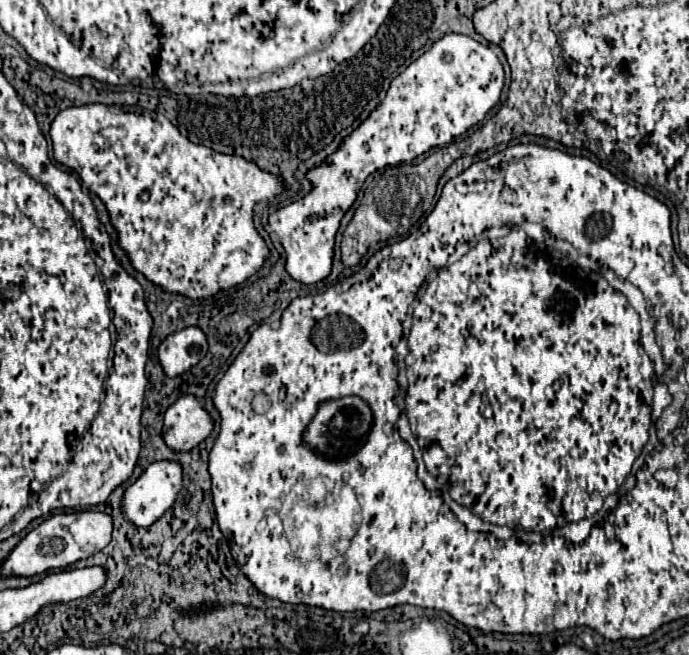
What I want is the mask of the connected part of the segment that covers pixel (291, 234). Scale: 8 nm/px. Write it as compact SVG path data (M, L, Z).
M445 34L441 40L433 44L423 56L419 56L413 64L409 64L389 86L385 98L377 104L377 108L343 140L341 148L327 156L319 166L307 172L307 180L311 182L311 192L303 200L295 200L283 208L277 208L269 214L269 226L279 236L285 254L287 254L287 272L291 278L303 284L315 284L329 276L333 262L333 246L335 234L339 230L339 222L349 206L355 202L359 188L365 178L379 168L389 164L411 162L417 156L429 152L431 148L445 146L453 138L467 132L473 124L481 122L485 114L499 102L503 90L505 74L499 58L489 46L479 44L477 40L465 34Z

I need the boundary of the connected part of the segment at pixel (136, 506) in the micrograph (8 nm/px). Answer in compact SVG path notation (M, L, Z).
M161 460L161 462L153 462L123 494L121 500L121 512L123 516L137 528L149 528L151 524L155 524L165 510L169 510L177 498L177 492L181 490L183 484L183 474L181 474L181 466Z

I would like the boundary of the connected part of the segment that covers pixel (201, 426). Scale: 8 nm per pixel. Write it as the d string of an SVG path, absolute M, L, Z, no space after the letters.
M181 396L165 412L163 440L175 452L189 452L213 430L213 422L195 396Z

